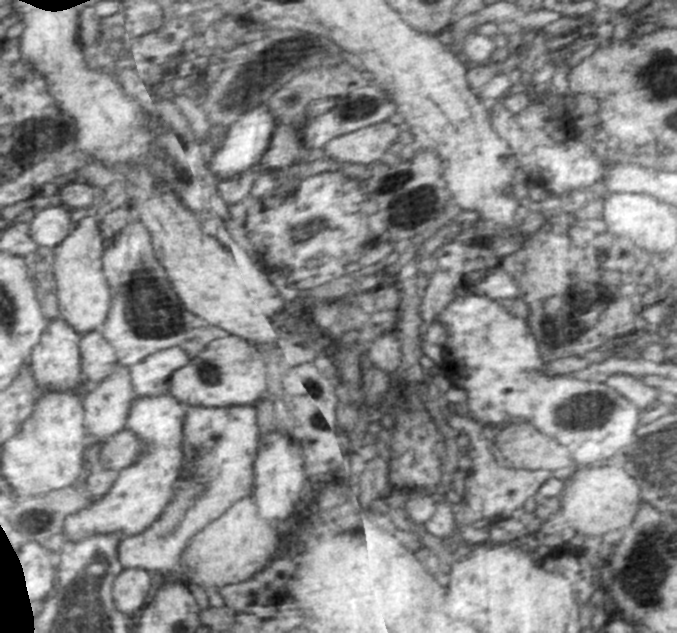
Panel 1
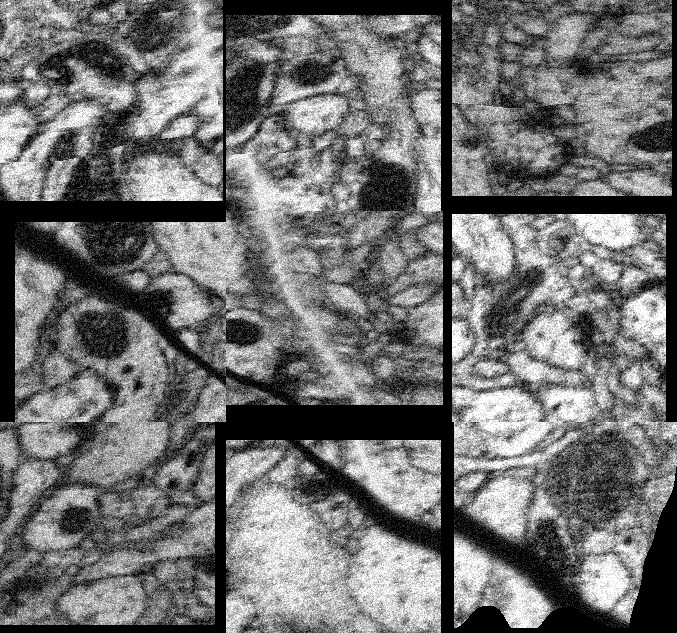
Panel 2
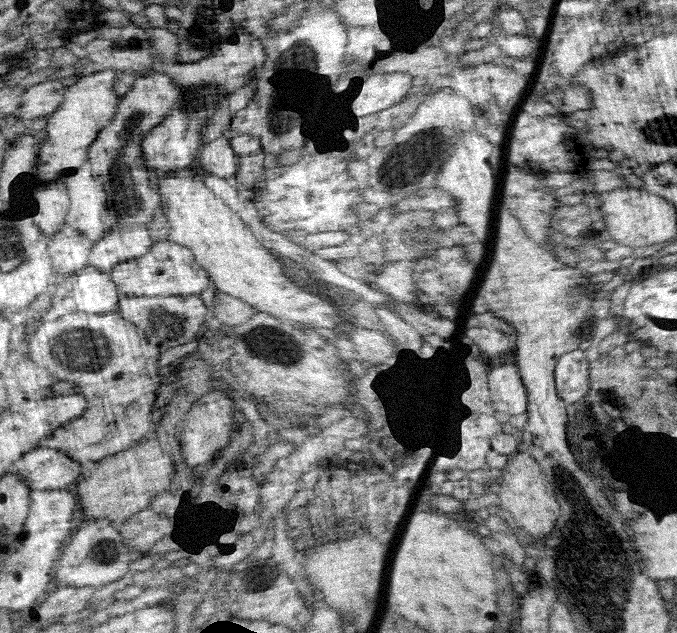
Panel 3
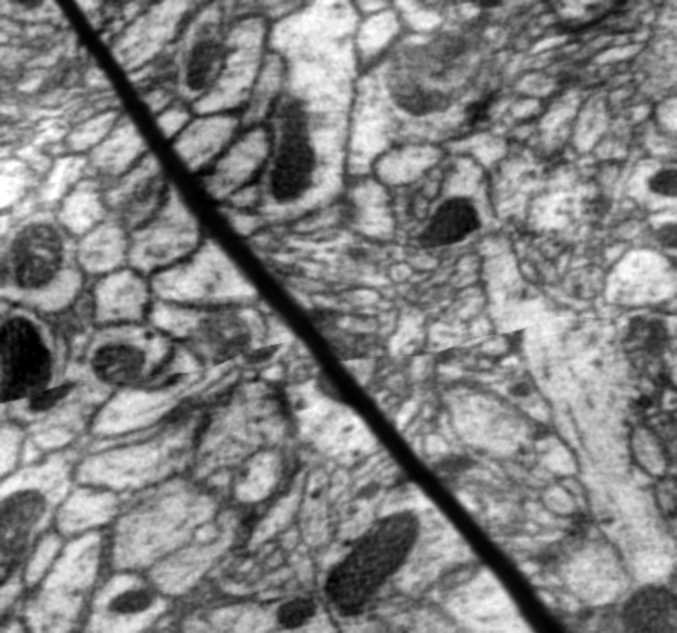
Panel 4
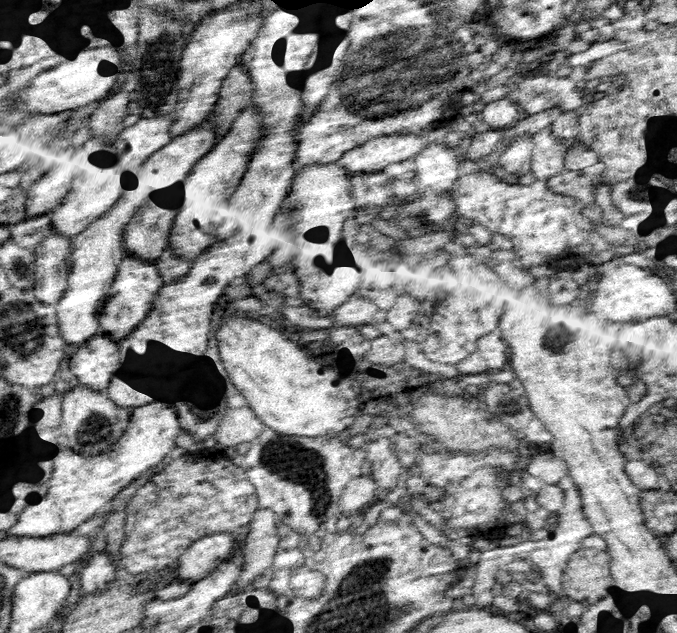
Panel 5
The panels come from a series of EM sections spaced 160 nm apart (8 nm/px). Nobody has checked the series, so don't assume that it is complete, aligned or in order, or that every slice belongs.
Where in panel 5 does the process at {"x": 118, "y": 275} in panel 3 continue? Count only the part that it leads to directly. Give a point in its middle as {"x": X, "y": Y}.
{"x": 177, "y": 335}

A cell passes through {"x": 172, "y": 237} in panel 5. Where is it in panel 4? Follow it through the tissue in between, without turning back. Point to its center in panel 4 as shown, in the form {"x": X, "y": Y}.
{"x": 237, "y": 166}

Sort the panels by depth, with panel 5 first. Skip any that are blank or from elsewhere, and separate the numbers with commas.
5, 4, 3, 2, 1

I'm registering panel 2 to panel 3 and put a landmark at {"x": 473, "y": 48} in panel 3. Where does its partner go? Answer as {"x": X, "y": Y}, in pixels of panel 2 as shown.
{"x": 415, "y": 66}

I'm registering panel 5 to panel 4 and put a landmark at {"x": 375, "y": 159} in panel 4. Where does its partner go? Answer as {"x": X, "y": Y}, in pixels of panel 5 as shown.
{"x": 328, "y": 166}

